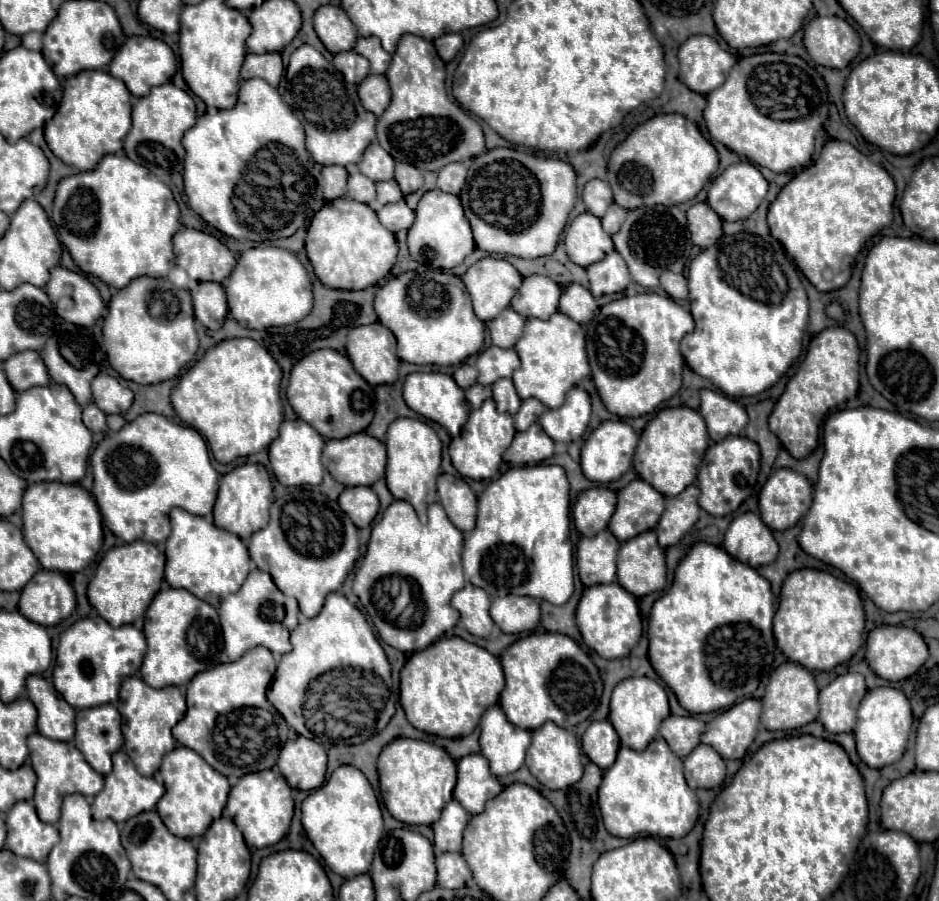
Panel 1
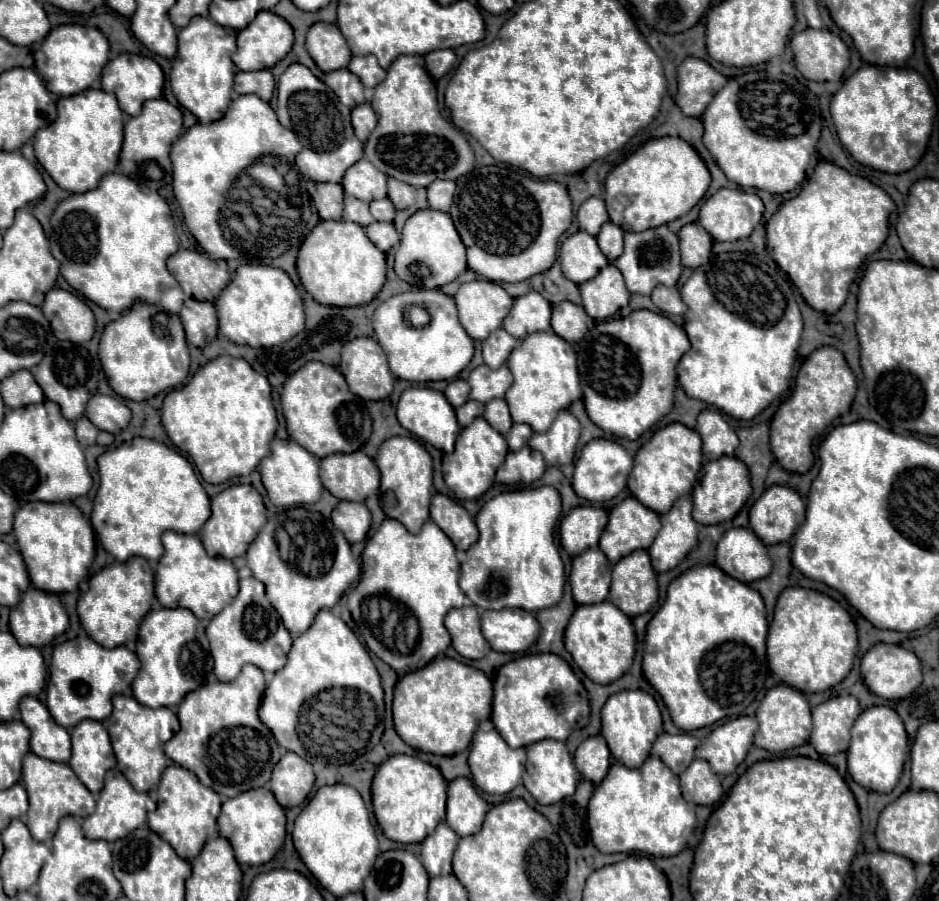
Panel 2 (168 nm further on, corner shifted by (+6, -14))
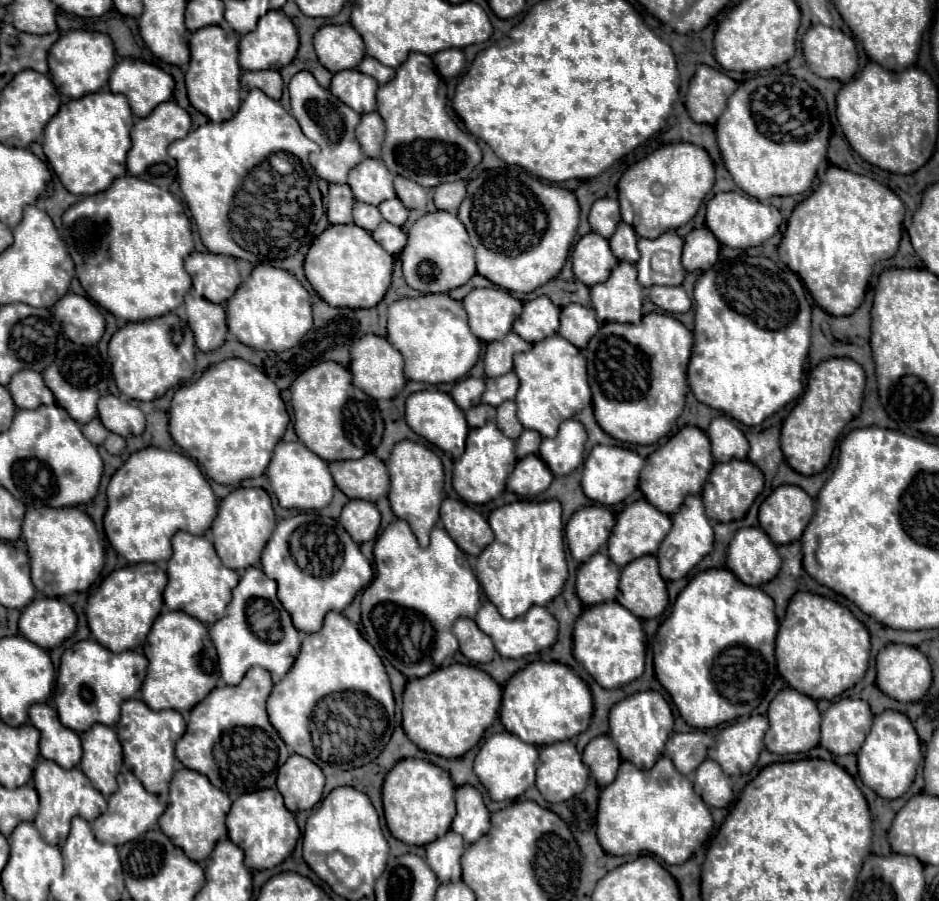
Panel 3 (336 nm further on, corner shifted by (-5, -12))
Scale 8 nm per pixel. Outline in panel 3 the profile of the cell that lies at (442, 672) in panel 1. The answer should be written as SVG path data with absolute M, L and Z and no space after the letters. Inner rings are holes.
M452 663L448 667L436 669L424 679L414 679L406 685L402 727L410 741L422 751L448 759L462 757L480 743L484 731L496 719L500 699L502 687L486 671L472 665Z

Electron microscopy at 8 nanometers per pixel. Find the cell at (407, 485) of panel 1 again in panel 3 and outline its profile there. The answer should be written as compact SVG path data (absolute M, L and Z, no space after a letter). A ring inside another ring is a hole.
M400 441L394 445L390 459L386 461L390 473L390 505L398 519L410 523L418 543L426 549L430 543L430 531L438 521L440 503L444 497L444 471L440 457L422 443L416 441Z

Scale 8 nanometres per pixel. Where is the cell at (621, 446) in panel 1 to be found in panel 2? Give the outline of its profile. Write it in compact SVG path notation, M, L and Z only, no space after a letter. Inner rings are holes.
M593 439L583 447L581 457L575 463L573 489L579 497L587 501L609 501L625 489L631 467L633 467L633 459L619 443L607 439Z

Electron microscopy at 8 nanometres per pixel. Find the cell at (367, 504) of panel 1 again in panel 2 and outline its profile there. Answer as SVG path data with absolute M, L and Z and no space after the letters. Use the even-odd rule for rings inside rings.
M339 501L339 505L333 509L331 519L335 527L343 531L349 543L363 541L371 525L371 513L365 507L365 503L353 503L353 501Z

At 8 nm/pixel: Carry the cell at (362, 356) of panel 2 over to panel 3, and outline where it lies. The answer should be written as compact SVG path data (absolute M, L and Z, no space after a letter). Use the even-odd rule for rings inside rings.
M364 335L352 345L350 355L352 355L350 371L354 375L352 381L366 395L370 395L374 399L394 399L402 391L402 387L406 383L406 377L404 377L404 371L402 371L404 359L398 353L398 349L394 349L388 343L388 339L378 337L378 335Z

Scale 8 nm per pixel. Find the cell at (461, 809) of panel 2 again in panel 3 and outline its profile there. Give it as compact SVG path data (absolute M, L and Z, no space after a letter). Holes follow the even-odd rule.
M472 785L456 787L456 817L452 821L452 831L464 837L470 845L478 841L490 829L490 811L484 805L482 793Z

